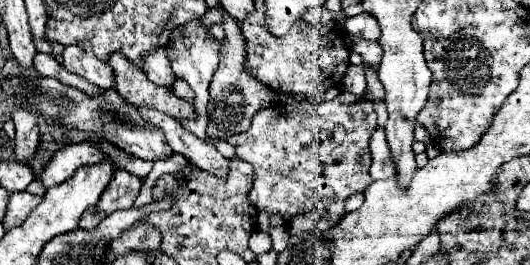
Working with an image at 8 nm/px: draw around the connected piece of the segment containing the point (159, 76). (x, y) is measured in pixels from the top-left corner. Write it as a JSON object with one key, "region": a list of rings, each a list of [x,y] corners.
{"region":[[[151,48],[149,52],[145,52],[145,56],[141,58],[141,66],[147,74],[147,78],[151,82],[157,82],[157,84],[163,84],[163,86],[171,86],[173,84],[173,70],[171,70],[171,64],[169,64],[169,58],[165,54],[165,48]]]}

